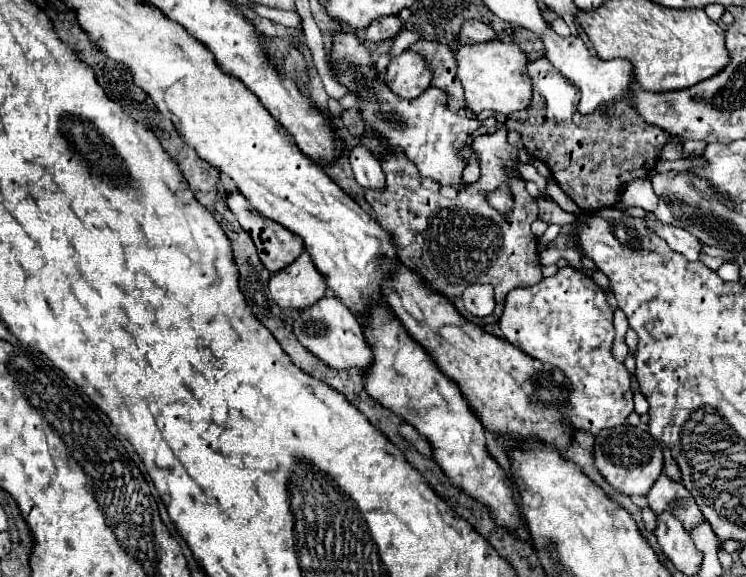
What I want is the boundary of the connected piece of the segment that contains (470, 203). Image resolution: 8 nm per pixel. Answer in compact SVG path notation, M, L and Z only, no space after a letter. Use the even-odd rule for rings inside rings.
M497 128L493 134L481 134L473 140L471 146L481 164L481 178L471 188L457 194L457 200L449 200L439 194L439 186L431 178L423 178L413 162L405 154L391 152L391 158L381 160L383 174L387 178L387 188L383 192L367 190L365 198L375 210L377 222L395 238L399 260L403 264L413 264L419 260L431 274L431 288L443 294L457 312L475 322L477 326L499 322L505 296L513 288L525 288L541 282L541 264L539 264L539 246L537 238L531 232L531 222L537 220L537 202L525 190L521 178L509 178L505 166L515 172L517 148L507 142L507 128ZM509 184L513 192L513 212L505 220L495 208L487 204L487 192ZM471 284L493 284L497 308L487 318L471 316L461 300L465 286Z

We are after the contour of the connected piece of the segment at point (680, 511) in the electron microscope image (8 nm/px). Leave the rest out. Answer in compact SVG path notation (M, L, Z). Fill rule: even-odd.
M661 474L659 480L653 484L653 488L649 490L647 504L657 516L669 512L675 518L679 518L687 532L691 532L693 526L703 522L703 514L695 504L691 492L683 484L671 480L665 474Z

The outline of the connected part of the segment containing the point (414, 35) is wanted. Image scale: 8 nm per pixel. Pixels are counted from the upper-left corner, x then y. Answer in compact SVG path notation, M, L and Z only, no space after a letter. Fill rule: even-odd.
M403 30L397 38L395 38L395 42L393 42L393 50L389 52L391 56L397 56L397 54L401 54L403 50L407 50L415 40L419 40L421 38L421 34L419 32L415 32L415 30Z

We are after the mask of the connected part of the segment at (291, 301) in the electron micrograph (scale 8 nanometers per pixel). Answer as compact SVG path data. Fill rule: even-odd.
M303 252L293 264L271 276L269 290L281 308L303 310L325 296L327 286L325 278L315 270L311 256Z

